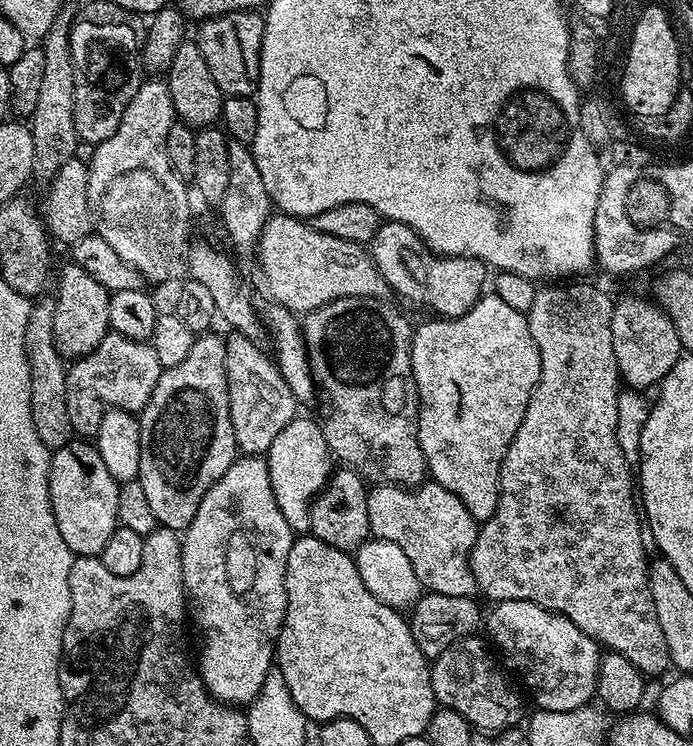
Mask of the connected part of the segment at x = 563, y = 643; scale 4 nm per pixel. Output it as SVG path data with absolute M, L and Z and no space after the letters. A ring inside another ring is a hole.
M502 600L495 605L492 613L486 616L487 639L494 645L495 651L508 659L507 667L514 673L515 679L528 687L530 695L536 699L535 707L546 712L569 712L575 708L585 707L588 699L596 696L596 679L600 673L600 658L602 655L601 645L597 644L570 618L560 616L557 612L546 610L534 602L522 602L521 600Z

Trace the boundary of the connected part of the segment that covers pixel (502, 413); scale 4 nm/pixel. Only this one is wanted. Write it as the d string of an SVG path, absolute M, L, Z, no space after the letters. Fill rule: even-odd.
M484 294L481 295L480 299L476 301L476 305L470 308L466 314L461 316L453 316L451 318L428 318L425 324L417 323L412 333L412 373L416 379L416 393L420 396L420 417L418 418L418 442L422 446L422 454L426 458L428 463L428 476L433 481L442 486L446 486L446 490L450 490L450 494L454 494L462 502L462 506L466 506L466 510L470 510L470 514L478 522L488 520L496 513L496 507L498 506L498 494L500 493L500 467L502 462L506 458L506 450L510 446L510 442L514 442L514 438L518 434L518 426L522 426L522 418L526 414L526 406L530 402L530 394L534 390L534 386L538 382L540 377L540 351L538 346L534 346L534 338L530 338L530 326L528 325L528 317L525 313L514 310L509 306L507 302L502 302L502 298L498 298L495 294Z

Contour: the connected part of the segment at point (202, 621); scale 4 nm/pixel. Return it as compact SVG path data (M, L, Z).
M247 454L233 460L232 465L216 477L198 506L198 514L194 514L194 522L182 533L180 553L186 608L191 615L192 612L196 615L196 624L204 635L200 640L200 660L198 656L200 681L221 704L251 704L258 690L262 690L266 674L273 671L276 639L280 637L288 605L284 575L293 539L292 527L282 518L270 486L267 459L263 455Z

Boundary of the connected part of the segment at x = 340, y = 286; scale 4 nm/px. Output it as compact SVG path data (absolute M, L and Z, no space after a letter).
M269 216L258 241L259 256L260 276L268 291L267 299L297 314L313 312L338 298L383 297L389 291L365 245L322 234L299 216Z

